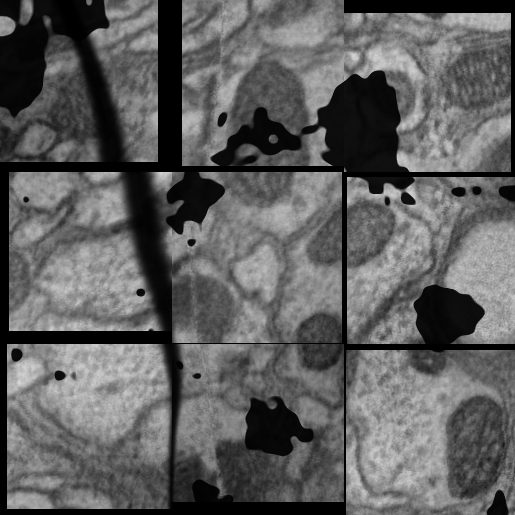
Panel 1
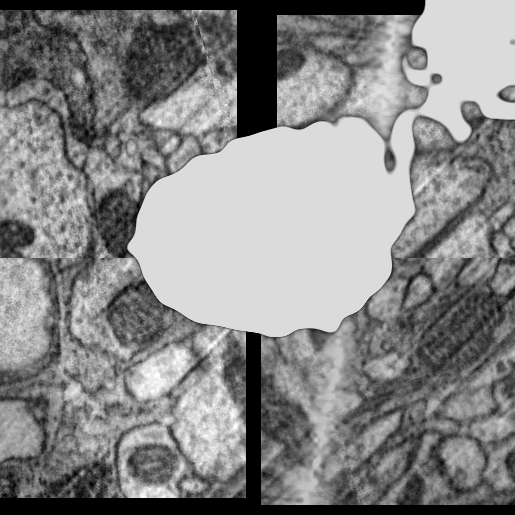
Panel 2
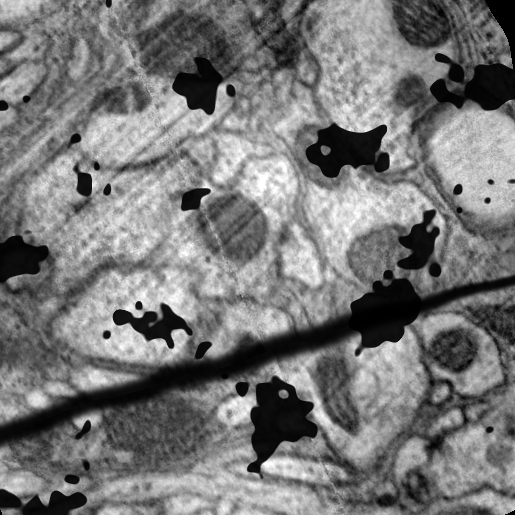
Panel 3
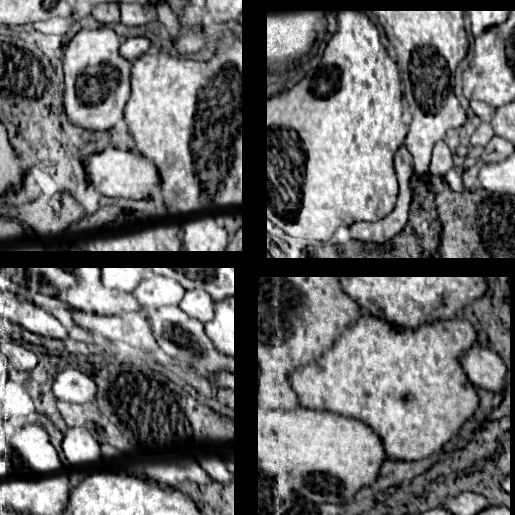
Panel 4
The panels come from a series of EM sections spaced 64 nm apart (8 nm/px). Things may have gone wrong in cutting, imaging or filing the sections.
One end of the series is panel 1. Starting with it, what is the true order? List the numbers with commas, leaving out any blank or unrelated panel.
1, 4, 2, 3

